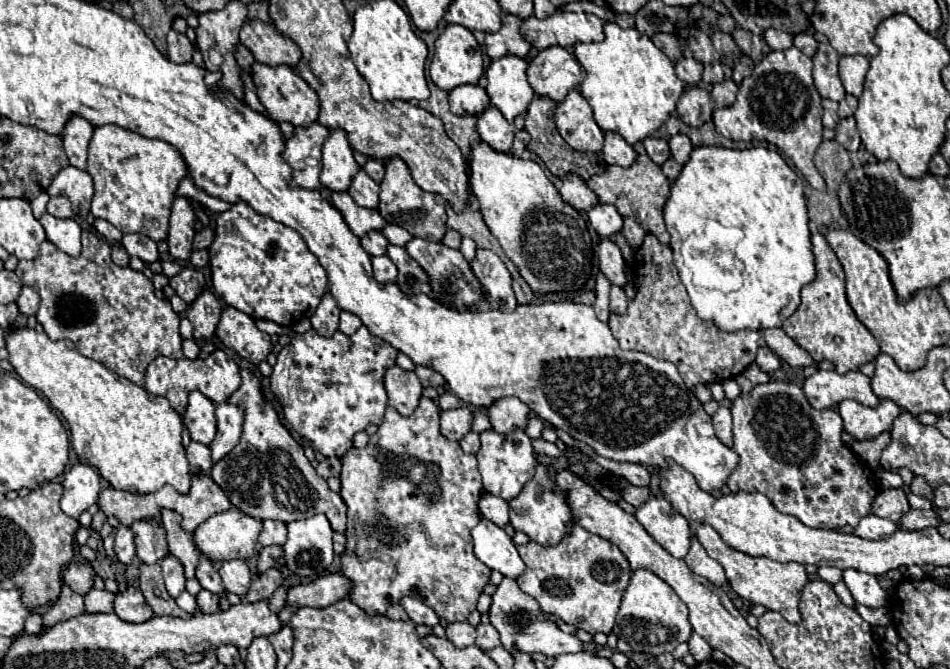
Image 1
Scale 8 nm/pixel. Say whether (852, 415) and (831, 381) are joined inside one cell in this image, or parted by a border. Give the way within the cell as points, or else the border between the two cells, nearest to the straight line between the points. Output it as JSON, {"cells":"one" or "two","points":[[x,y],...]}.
{"cells":"two","points":[[837,408],[843,400],[848,399],[855,400],[855,402],[865,406],[875,407],[879,404],[880,399]]}

